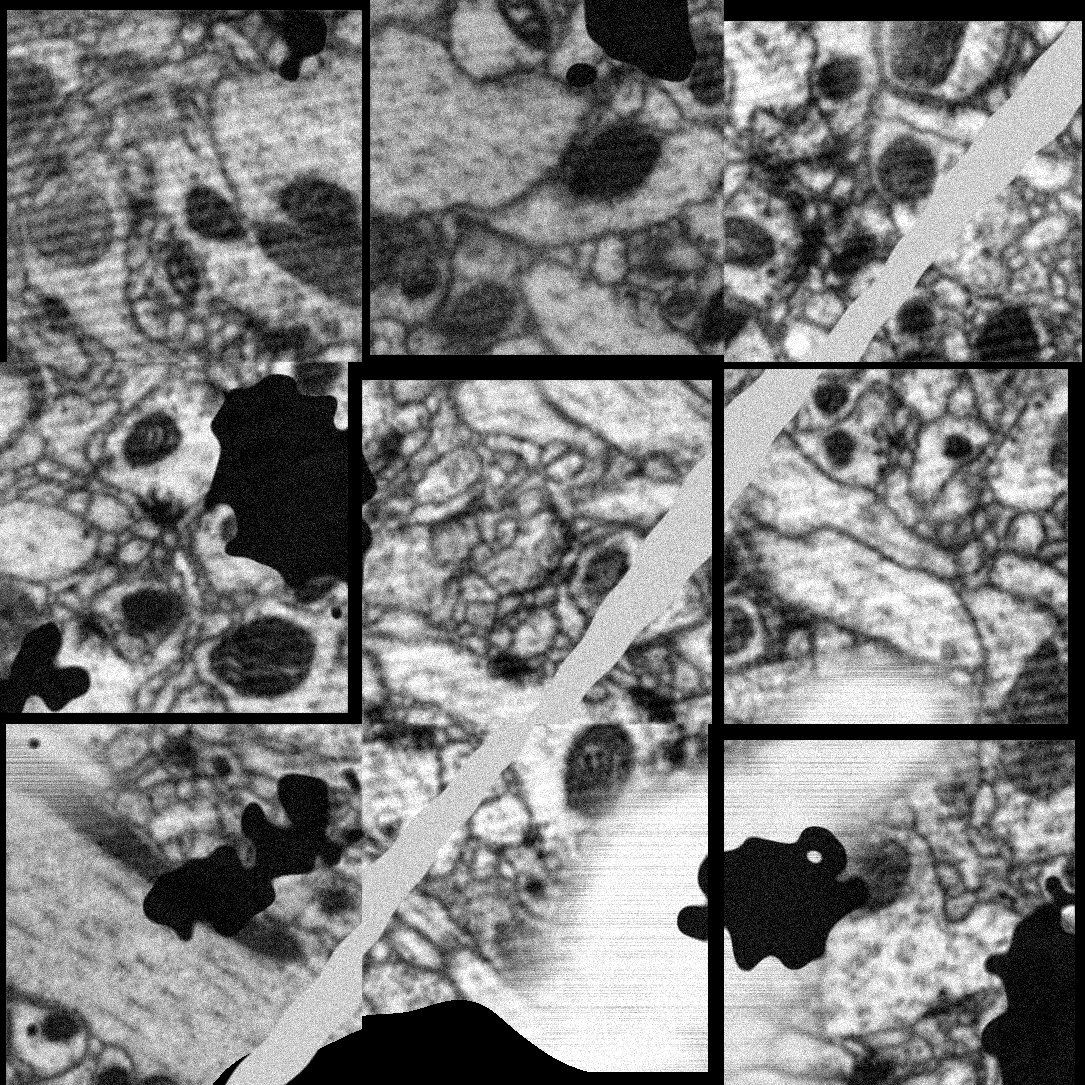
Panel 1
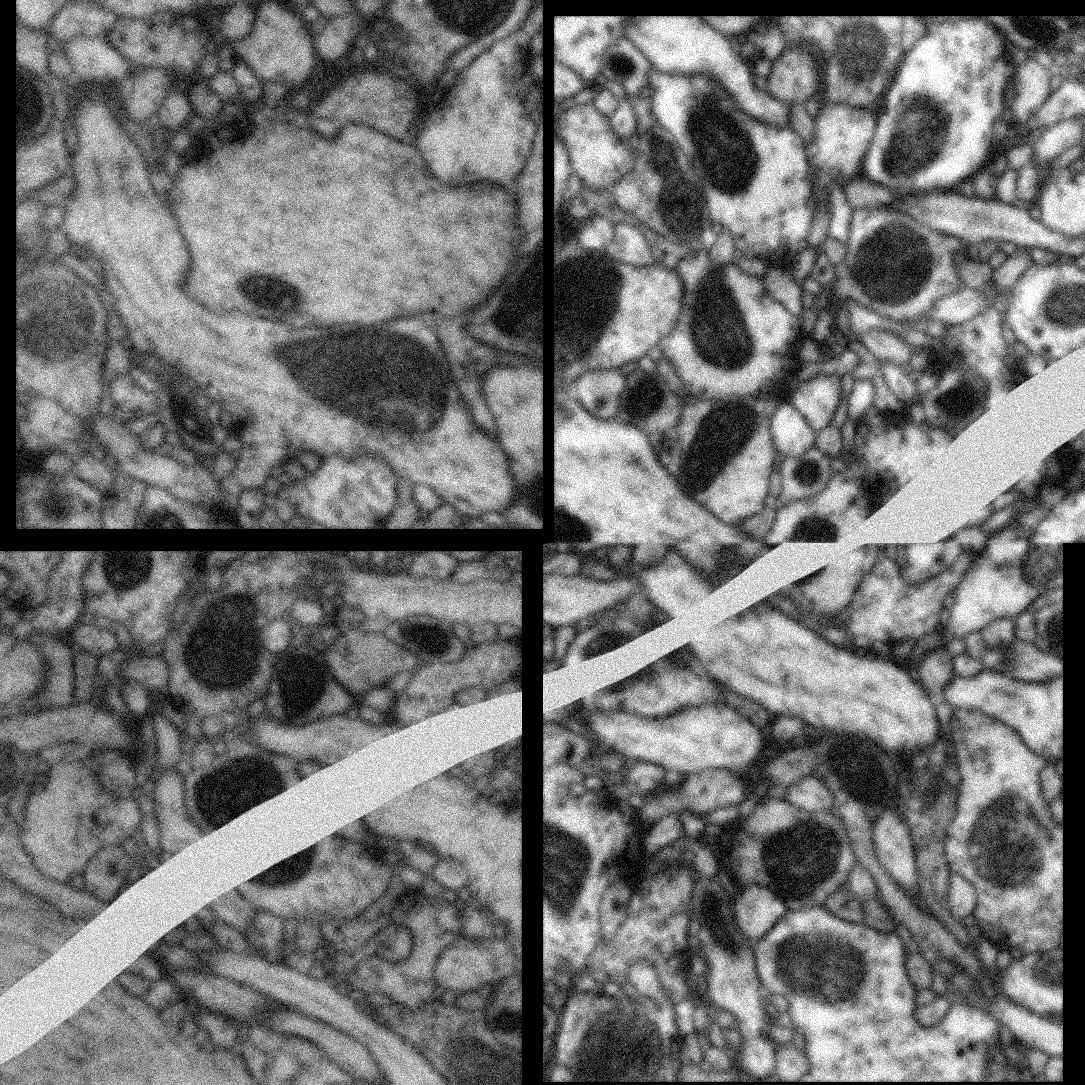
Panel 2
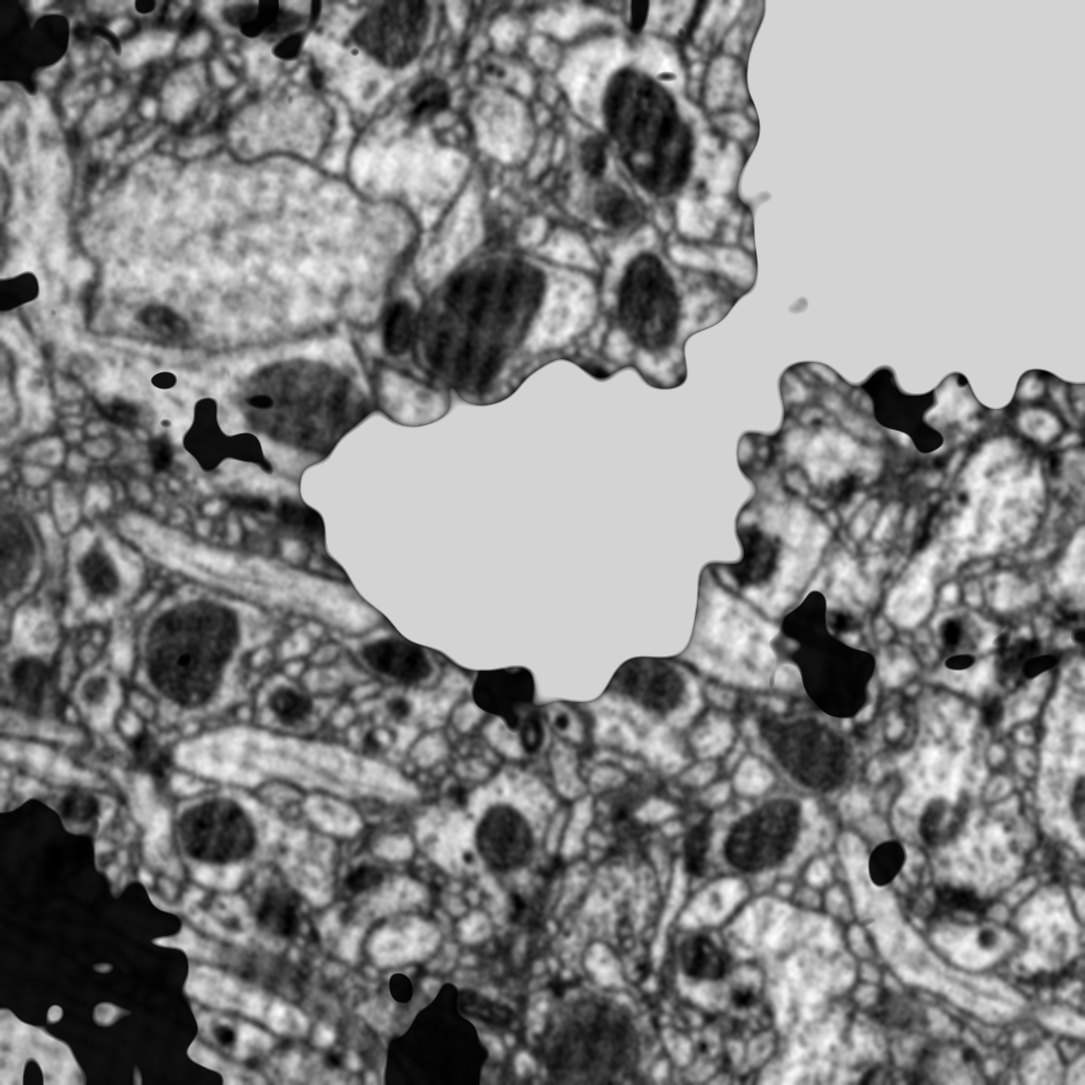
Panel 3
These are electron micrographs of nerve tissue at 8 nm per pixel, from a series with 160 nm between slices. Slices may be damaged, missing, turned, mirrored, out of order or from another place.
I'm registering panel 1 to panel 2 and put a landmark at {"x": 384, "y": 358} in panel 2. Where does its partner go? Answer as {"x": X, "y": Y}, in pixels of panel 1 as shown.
{"x": 389, "y": 238}

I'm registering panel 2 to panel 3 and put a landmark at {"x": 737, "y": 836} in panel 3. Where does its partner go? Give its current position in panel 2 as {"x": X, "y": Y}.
{"x": 775, "y": 847}

